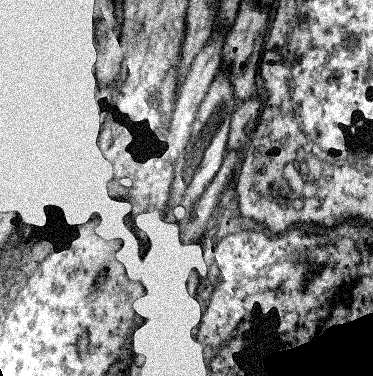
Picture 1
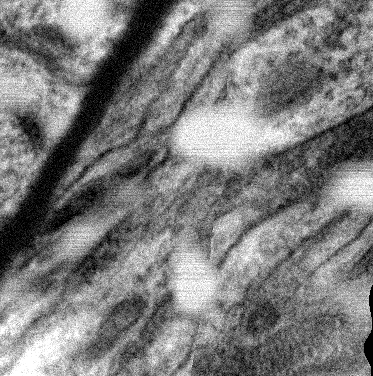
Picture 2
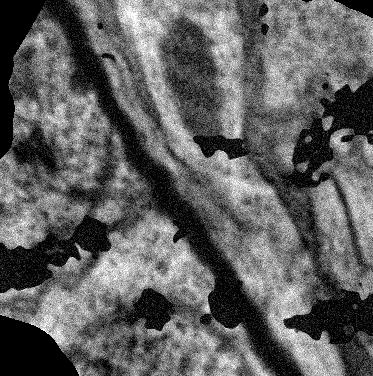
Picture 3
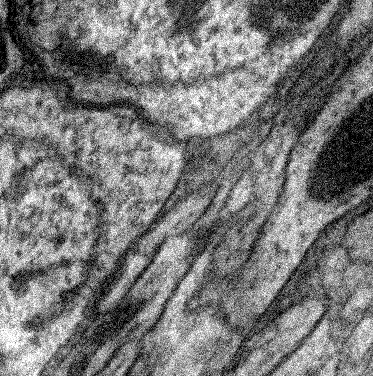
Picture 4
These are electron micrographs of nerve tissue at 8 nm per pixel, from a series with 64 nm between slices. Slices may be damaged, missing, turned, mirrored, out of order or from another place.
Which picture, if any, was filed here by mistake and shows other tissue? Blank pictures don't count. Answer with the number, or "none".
none

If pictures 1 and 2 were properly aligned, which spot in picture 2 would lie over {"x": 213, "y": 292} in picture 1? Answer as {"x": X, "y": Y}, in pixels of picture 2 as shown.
{"x": 160, "y": 50}

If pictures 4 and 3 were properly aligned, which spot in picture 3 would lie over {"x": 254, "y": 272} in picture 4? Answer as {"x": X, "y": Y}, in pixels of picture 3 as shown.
{"x": 263, "y": 231}

